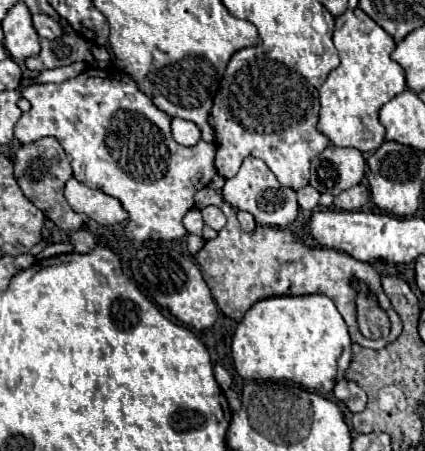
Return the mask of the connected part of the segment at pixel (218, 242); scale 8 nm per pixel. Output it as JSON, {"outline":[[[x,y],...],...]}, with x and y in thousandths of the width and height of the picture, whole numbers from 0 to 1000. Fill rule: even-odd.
{"outline":[[[485,412],[480,421],[466,421],[459,430],[459,457],[475,463],[494,452],[504,452],[532,475],[536,492],[532,501],[513,514],[508,532],[489,532],[480,541],[480,550],[456,568],[456,576],[466,581],[485,630],[499,643],[499,656],[513,674],[513,683],[541,701],[546,710],[565,710],[579,687],[612,661],[626,656],[654,656],[654,652],[762,652],[772,661],[781,661],[781,670],[791,674],[795,692],[805,696],[819,732],[824,732],[824,749],[833,763],[847,763],[856,772],[904,772],[918,758],[927,758],[941,736],[946,736],[946,714],[941,701],[932,696],[932,687],[922,683],[913,656],[904,652],[904,639],[894,630],[894,608],[885,603],[885,594],[866,581],[847,581],[833,576],[824,563],[800,559],[800,554],[776,554],[776,550],[725,550],[711,537],[687,537],[687,519],[678,510],[659,510],[645,501],[602,501],[588,519],[569,510],[565,492],[555,488],[555,466],[527,448],[522,430],[513,430],[499,412]],[[819,616],[838,616],[838,621],[856,621],[871,639],[885,643],[889,652],[889,670],[894,678],[913,692],[918,710],[922,710],[922,736],[908,749],[894,754],[861,754],[838,718],[838,687],[833,687],[833,639],[819,634]]]}

